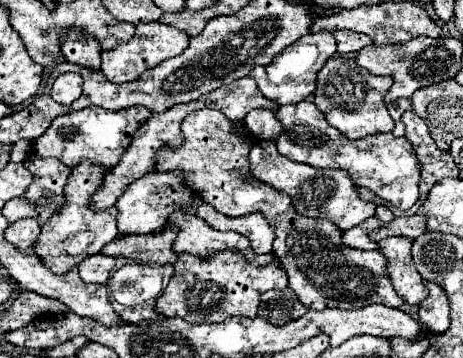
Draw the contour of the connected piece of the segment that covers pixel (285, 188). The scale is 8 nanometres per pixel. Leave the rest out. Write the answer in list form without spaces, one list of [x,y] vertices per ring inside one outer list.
[[[273,140],[255,142],[251,148],[251,154],[249,154],[249,162],[251,162],[251,174],[257,180],[269,184],[273,190],[287,192],[291,196],[295,210],[301,216],[325,218],[325,220],[333,222],[335,226],[339,226],[341,232],[361,224],[365,218],[375,216],[375,204],[363,202],[357,196],[355,184],[349,180],[349,174],[345,170],[333,170],[333,168],[319,170],[319,168],[307,166],[307,164],[293,162],[277,152],[277,146]]]

